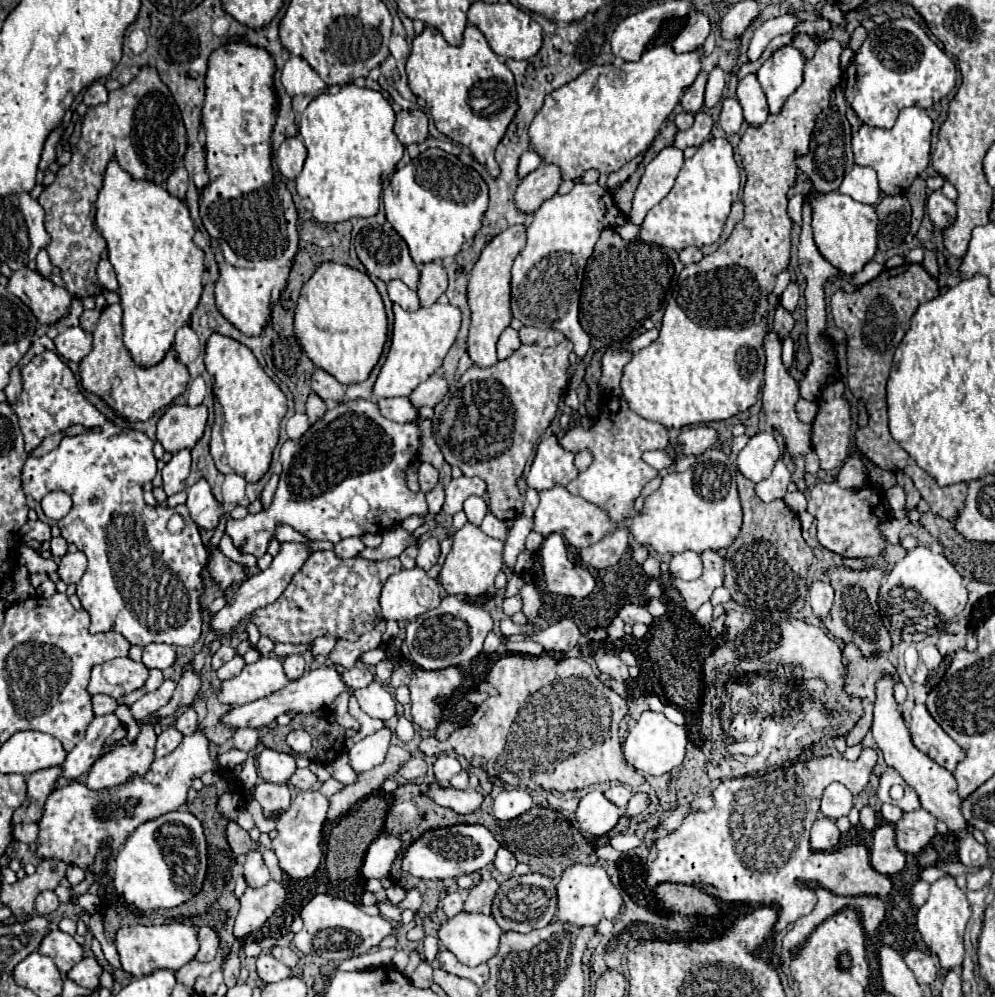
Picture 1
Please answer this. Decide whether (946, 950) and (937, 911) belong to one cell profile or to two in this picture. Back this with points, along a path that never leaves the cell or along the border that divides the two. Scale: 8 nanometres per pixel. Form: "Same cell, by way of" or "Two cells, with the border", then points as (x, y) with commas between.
Same cell, by way of (947, 949)

